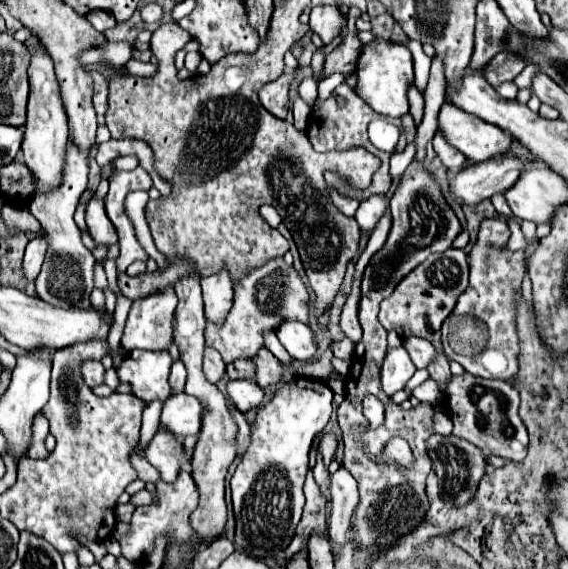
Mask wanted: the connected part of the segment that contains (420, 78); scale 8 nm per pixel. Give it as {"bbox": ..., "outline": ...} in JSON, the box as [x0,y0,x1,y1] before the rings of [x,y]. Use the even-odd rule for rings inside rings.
{"bbox":[407,40,431,94],"outline":[[[409,40],[407,42],[407,48],[411,50],[413,54],[413,60],[415,60],[415,86],[421,94],[425,94],[425,88],[427,88],[427,80],[429,80],[429,68],[431,68],[431,58],[425,56],[423,48],[421,48],[421,42],[417,40]]]}

